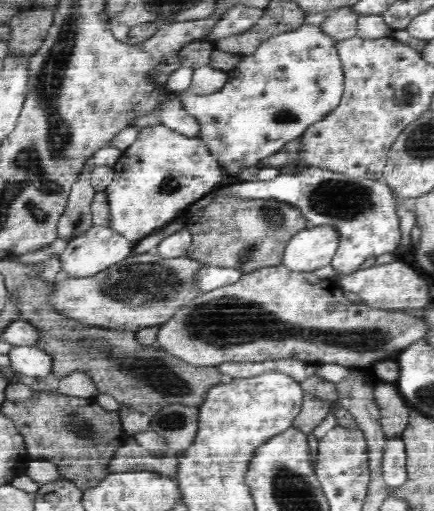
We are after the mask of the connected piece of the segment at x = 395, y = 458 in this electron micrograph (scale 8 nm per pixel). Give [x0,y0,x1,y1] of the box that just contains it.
[381,437,407,488]

